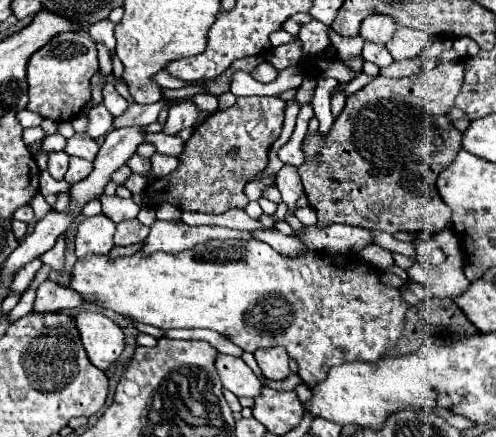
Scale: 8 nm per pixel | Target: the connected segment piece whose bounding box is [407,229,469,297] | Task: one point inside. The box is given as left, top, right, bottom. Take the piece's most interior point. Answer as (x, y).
(446, 280)

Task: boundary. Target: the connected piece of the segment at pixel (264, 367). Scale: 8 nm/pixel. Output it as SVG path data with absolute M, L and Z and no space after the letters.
M269 347L269 349L257 349L255 353L257 365L261 373L269 381L283 381L291 371L289 371L289 355L283 347Z

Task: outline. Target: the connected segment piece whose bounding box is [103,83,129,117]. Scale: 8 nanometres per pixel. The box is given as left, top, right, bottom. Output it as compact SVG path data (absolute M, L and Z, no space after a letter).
M107 83L105 87L103 87L103 105L109 109L109 113L111 115L121 115L127 107L129 107L129 103L115 91L115 87L111 85L111 83Z

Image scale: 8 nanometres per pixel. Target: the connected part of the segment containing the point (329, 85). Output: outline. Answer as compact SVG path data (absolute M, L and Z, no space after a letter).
M323 79L317 83L313 99L311 99L311 107L315 111L315 117L319 119L319 133L325 137L333 125L333 115L329 109L329 101L331 101L331 91L337 87L339 83L335 79Z

